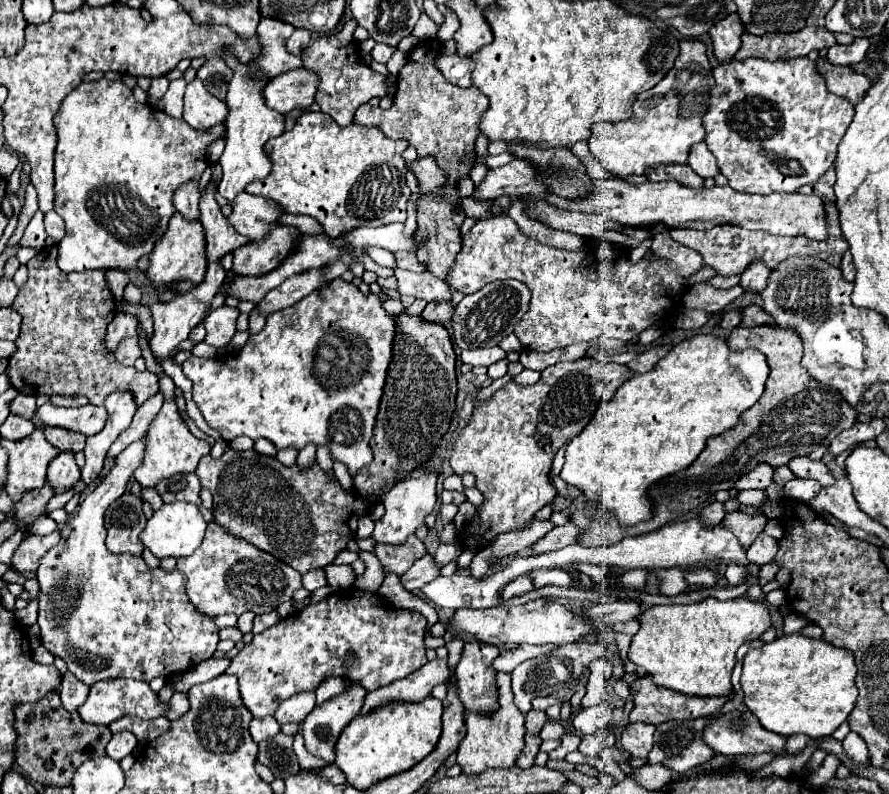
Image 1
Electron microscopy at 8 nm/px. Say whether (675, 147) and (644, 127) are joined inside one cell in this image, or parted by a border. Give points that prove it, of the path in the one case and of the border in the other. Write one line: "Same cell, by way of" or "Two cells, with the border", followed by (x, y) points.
Same cell, by way of (660, 135)

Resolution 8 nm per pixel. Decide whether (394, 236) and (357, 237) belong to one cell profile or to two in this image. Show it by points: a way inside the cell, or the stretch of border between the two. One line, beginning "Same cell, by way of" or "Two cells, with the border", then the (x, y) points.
Same cell, by way of (375, 236)

